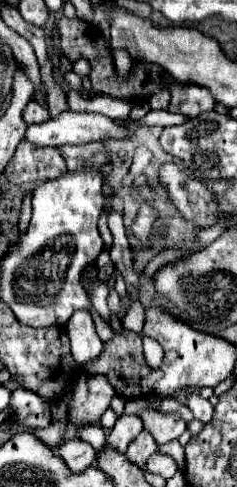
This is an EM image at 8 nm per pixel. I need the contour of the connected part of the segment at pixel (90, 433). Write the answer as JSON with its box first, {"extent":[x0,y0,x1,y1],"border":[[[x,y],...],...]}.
{"extent":[79,425,107,451],"border":[[[97,425],[79,427],[79,439],[83,439],[83,441],[91,443],[97,451],[107,443],[107,441],[105,441],[105,433],[103,433],[103,429],[101,429],[101,427],[97,427]]]}

